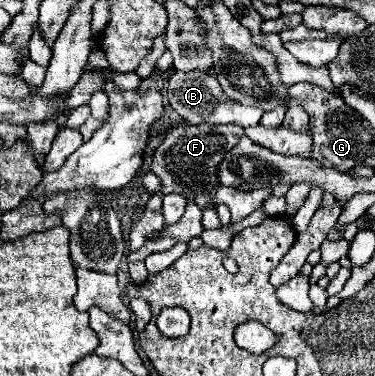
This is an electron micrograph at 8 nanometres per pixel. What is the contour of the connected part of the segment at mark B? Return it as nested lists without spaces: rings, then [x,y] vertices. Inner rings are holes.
[[[193,70],[193,72],[173,72],[167,82],[167,98],[171,108],[189,124],[239,124],[239,126],[255,126],[259,124],[261,116],[265,114],[263,108],[247,106],[231,100],[217,78],[207,76],[205,72]]]

